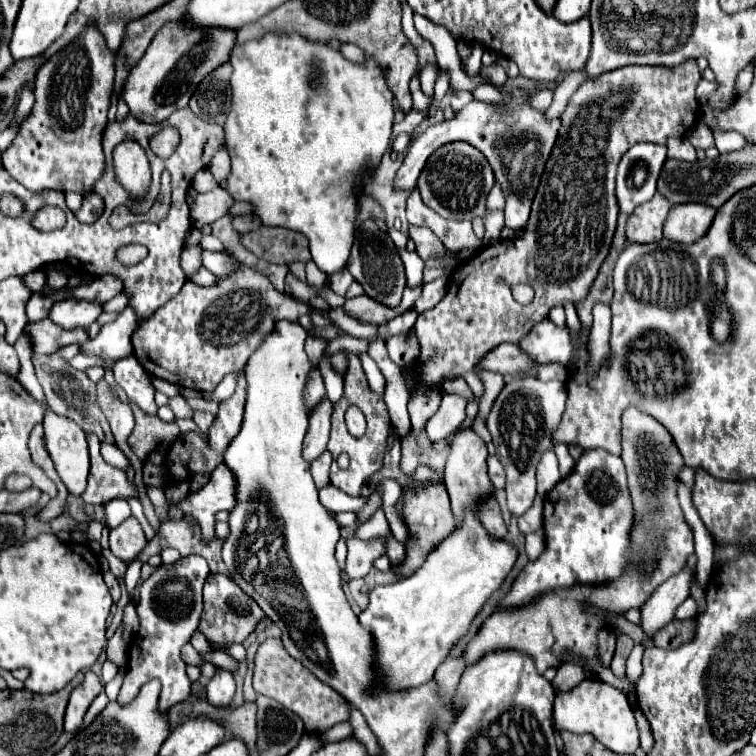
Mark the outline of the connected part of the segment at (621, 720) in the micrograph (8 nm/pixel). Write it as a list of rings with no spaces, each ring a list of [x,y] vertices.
[[[582,681],[572,691],[556,695],[554,701],[554,725],[558,731],[570,731],[576,735],[590,733],[604,747],[614,753],[634,753],[640,747],[638,727],[624,693],[616,693],[616,689],[606,689],[606,685],[596,685],[596,681]]]

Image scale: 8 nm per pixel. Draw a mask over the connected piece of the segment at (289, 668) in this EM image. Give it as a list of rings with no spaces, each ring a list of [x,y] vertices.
[[[274,637],[258,645],[256,659],[254,659],[254,691],[258,695],[278,701],[282,707],[300,715],[306,729],[312,731],[328,731],[332,725],[350,719],[348,701],[340,693],[336,693],[330,685],[314,677],[314,673],[306,669],[300,661],[292,659],[290,653],[284,649],[282,641]]]

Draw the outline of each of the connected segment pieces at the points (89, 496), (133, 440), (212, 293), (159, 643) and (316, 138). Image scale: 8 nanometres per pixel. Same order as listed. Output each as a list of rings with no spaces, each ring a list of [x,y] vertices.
[[[93,433],[86,434],[90,463],[88,487],[82,495],[84,503],[104,507],[112,499],[132,499],[138,497],[138,489],[128,481],[126,473],[108,465],[100,455],[100,441]]]
[[[130,403],[130,407],[136,419],[136,427],[132,435],[128,437],[128,445],[132,447],[132,451],[140,457],[142,462],[146,459],[148,449],[152,449],[156,441],[172,443],[180,435],[180,429],[176,423],[164,423],[158,417],[150,417],[138,405]]]
[[[240,263],[236,273],[218,277],[212,287],[198,287],[190,281],[184,283],[184,289],[172,301],[168,301],[166,305],[156,309],[154,315],[136,325],[132,333],[132,349],[138,363],[148,375],[186,389],[214,391],[228,373],[240,371],[246,365],[248,357],[254,353],[254,349],[258,349],[260,341],[274,329],[276,319],[298,319],[306,311],[306,303],[276,291],[266,275]]]
[[[188,555],[182,557],[174,569],[162,565],[140,587],[140,601],[136,605],[140,617],[140,631],[134,651],[130,651],[126,679],[118,695],[118,701],[122,705],[132,701],[140,685],[148,683],[150,679],[162,681],[162,711],[168,711],[172,705],[188,699],[190,679],[184,671],[186,663],[180,657],[180,647],[188,643],[190,635],[198,629],[202,613],[202,587],[208,573],[210,569],[204,557]]]
[[[282,31],[264,33],[260,39],[250,39],[250,41],[238,43],[232,49],[232,59],[230,61],[232,61],[232,69],[234,69],[232,77],[230,77],[230,85],[232,85],[230,103],[232,105],[230,105],[230,113],[226,117],[226,123],[224,123],[224,143],[226,143],[226,151],[230,153],[230,159],[232,159],[232,169],[230,169],[230,175],[226,179],[228,195],[234,201],[250,203],[252,213],[260,219],[260,223],[264,227],[284,227],[284,229],[292,229],[292,231],[298,231],[298,233],[306,235],[310,239],[312,261],[326,275],[332,275],[334,271],[344,269],[346,263],[348,263],[350,249],[352,249],[354,223],[356,223],[356,217],[358,217],[356,189],[364,187],[364,185],[368,185],[372,181],[372,175],[374,175],[376,167],[380,165],[382,155],[390,147],[390,137],[392,137],[394,93],[386,85],[382,65],[378,61],[374,61],[372,57],[366,57],[362,63],[352,63],[340,51],[332,49],[326,43],[310,41],[310,39],[302,37],[300,33],[282,33]]]

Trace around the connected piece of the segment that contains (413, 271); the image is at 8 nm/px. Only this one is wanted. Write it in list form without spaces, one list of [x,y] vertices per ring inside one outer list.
[[[400,249],[404,267],[406,267],[406,277],[410,285],[418,285],[422,281],[422,259],[416,253],[410,253],[406,249]]]

